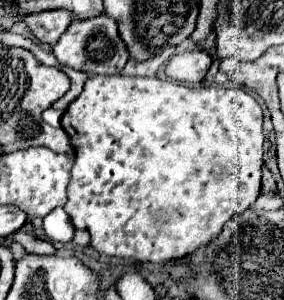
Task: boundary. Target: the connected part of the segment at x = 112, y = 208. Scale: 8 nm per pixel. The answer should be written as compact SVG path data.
M130 63L126 64L126 74L100 77L90 75L84 91L76 101L68 105L62 115L62 129L70 135L72 147L76 151L72 181L68 185L68 203L64 211L70 215L70 221L76 229L84 229L92 237L92 247L104 255L116 255L132 259L136 263L172 263L194 253L198 247L208 245L232 219L232 215L244 213L260 195L262 187L262 165L264 165L264 133L262 133L262 107L258 101L244 89L214 89L214 87L184 87L174 81L162 81L155 75L133 76L127 73Z

